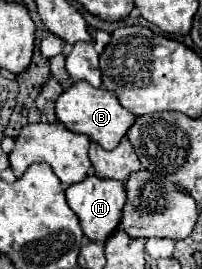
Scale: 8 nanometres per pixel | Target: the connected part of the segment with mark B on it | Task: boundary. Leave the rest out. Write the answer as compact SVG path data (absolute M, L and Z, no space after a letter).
M73 82L71 88L67 88L57 104L55 104L57 118L71 130L71 132L83 132L95 142L99 142L103 148L111 150L115 148L121 138L127 134L127 130L133 126L135 116L121 106L119 98L105 88L93 88L89 82Z

